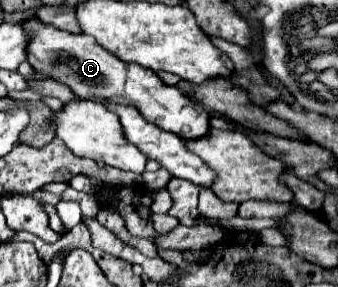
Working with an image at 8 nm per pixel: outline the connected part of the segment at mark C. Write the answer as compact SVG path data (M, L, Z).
M30 19L24 27L30 33L28 63L40 75L68 85L80 99L92 99L100 103L130 103L140 109L144 119L164 131L176 133L182 139L192 141L208 135L210 113L204 107L194 105L192 99L182 95L178 87L164 85L154 71L120 61L88 35L72 35L38 19Z

